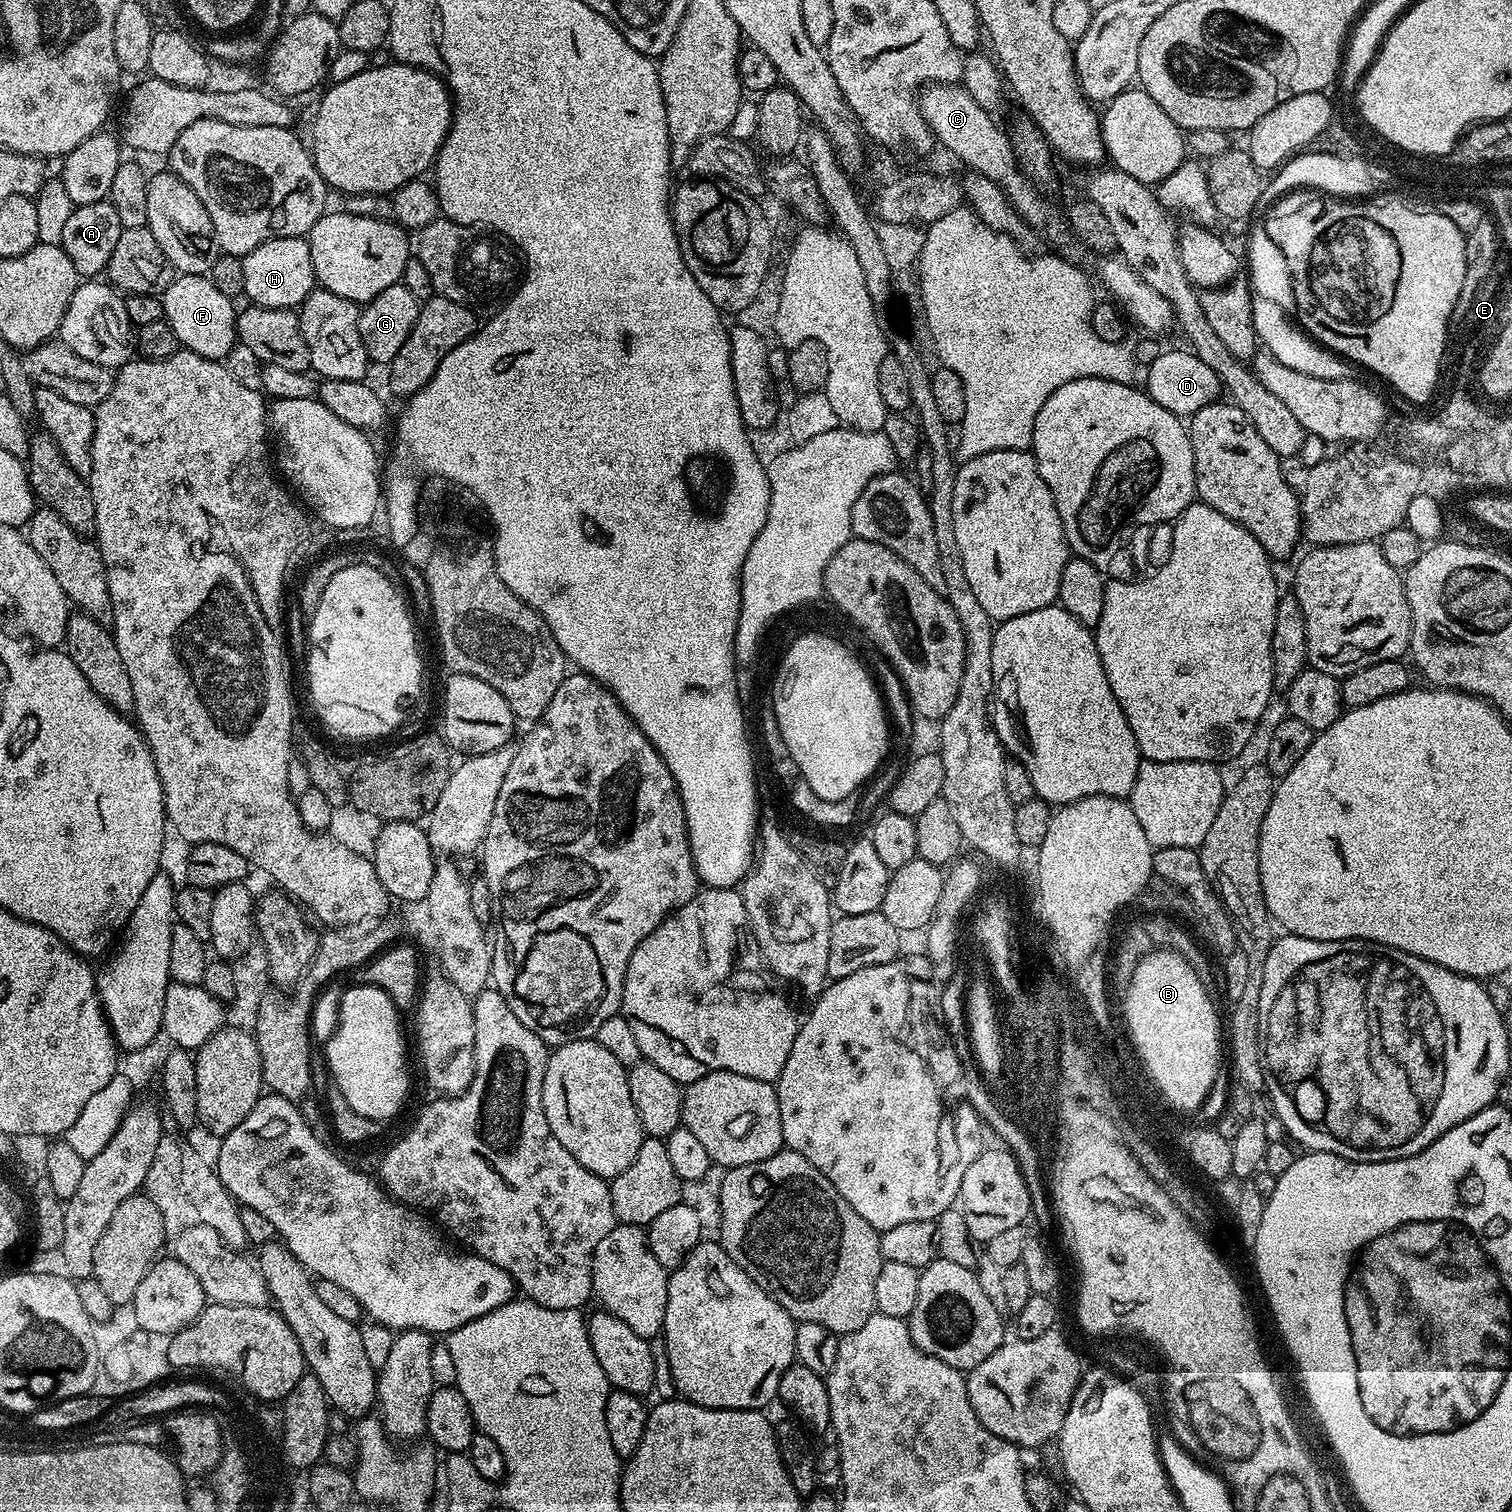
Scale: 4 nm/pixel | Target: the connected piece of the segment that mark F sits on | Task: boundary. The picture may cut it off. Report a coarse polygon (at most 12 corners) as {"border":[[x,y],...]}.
{"border":[[177,275],[164,319],[187,351],[223,361],[237,309],[207,275]]}

